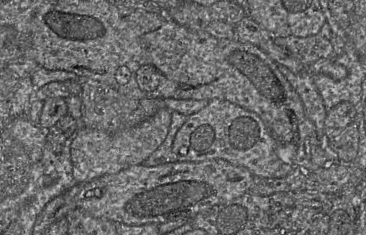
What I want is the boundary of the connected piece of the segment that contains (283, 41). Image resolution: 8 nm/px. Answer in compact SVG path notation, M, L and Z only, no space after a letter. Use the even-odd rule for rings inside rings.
M320 34L307 37L276 36L273 41L277 46L288 49L305 66L335 55L330 40Z

